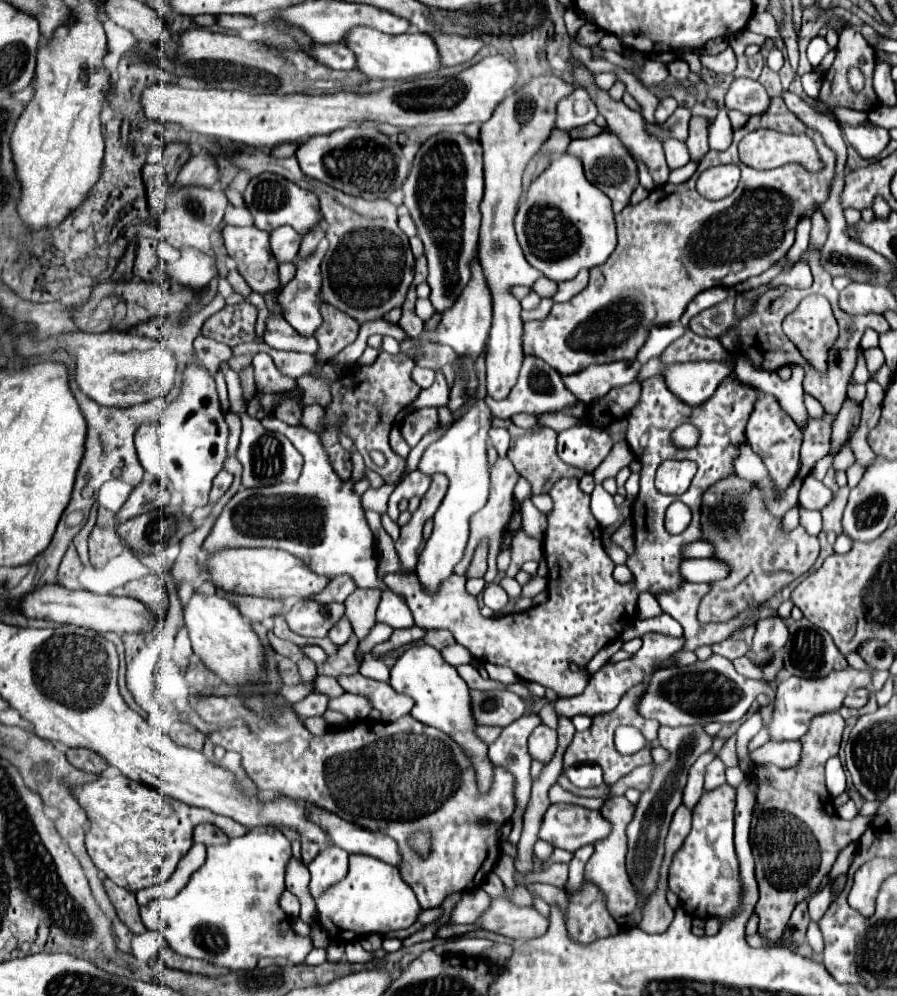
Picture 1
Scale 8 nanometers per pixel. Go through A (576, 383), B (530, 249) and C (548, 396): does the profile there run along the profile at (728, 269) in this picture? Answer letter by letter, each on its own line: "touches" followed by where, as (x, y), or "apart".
A: touches (597, 364)
B: touches (615, 246)
C: touches (545, 363)

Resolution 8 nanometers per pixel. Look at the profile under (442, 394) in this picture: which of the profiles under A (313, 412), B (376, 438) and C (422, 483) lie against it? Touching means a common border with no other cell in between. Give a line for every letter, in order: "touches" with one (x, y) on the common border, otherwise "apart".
A: apart
B: touches (415, 398)
C: apart

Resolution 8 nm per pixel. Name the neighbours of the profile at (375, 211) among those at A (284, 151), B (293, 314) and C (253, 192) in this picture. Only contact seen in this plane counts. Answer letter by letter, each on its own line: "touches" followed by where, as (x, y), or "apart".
A: touches (278, 158)
B: touches (321, 279)
C: touches (299, 187)

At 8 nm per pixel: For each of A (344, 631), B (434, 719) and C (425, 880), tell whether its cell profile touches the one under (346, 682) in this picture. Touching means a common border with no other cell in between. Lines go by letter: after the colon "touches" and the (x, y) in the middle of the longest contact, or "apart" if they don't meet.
A: apart
B: touches (404, 694)
C: touches (393, 720)

